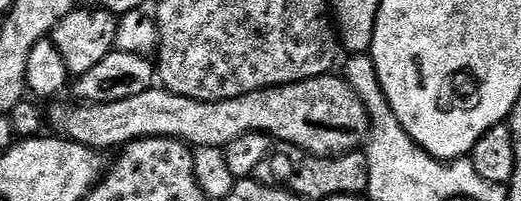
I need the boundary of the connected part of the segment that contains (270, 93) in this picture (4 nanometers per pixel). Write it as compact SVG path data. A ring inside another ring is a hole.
M339 75L314 77L304 81L294 81L288 85L275 85L271 89L241 95L237 99L221 99L220 101L198 101L189 99L185 95L171 93L162 87L152 87L141 91L141 95L133 95L129 99L119 99L104 105L70 104L55 105L51 110L46 110L46 120L48 122L51 120L50 132L96 151L115 148L118 150L129 144L130 141L139 141L142 137L168 137L195 149L217 147L226 150L227 145L233 143L233 139L241 139L241 135L266 133L276 142L295 145L298 149L303 149L318 157L340 157L342 153L356 152L368 140L371 132L371 118L367 116L367 109L363 101Z

